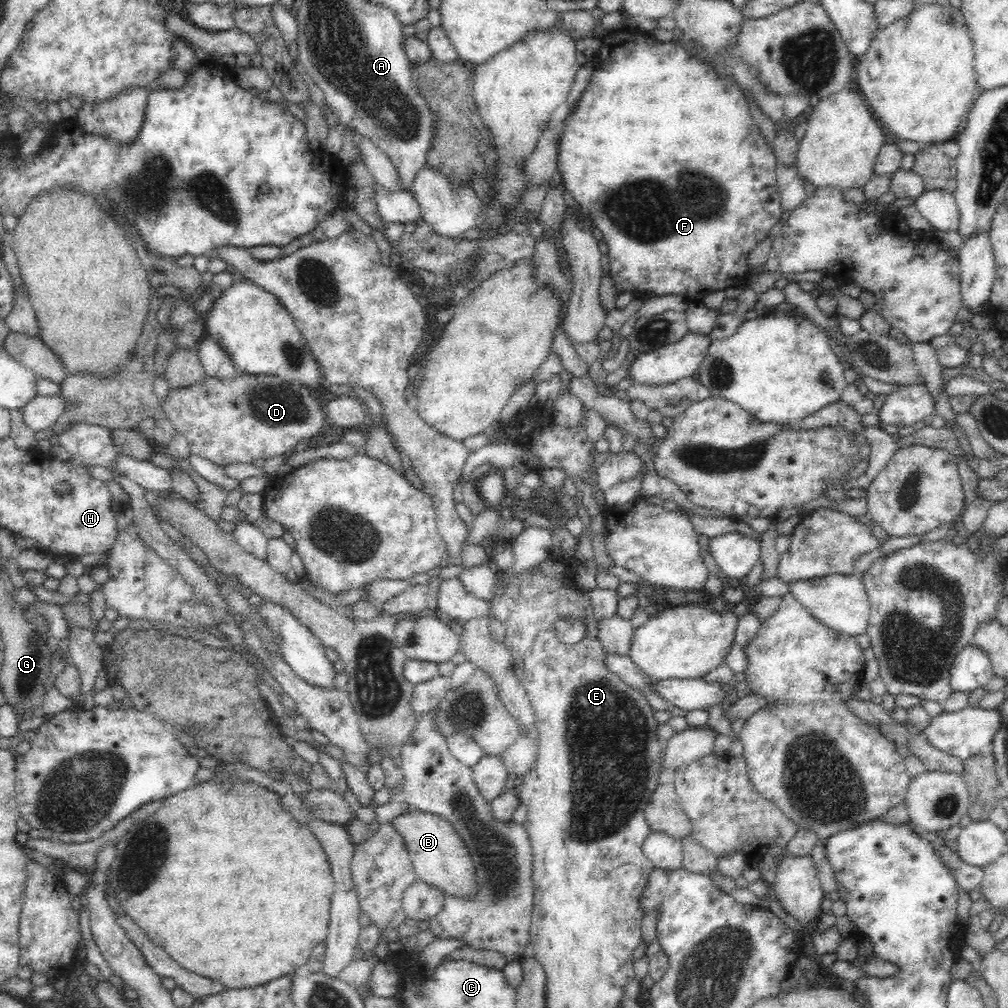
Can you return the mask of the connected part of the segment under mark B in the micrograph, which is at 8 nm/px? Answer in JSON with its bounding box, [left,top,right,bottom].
[390,807,476,896]

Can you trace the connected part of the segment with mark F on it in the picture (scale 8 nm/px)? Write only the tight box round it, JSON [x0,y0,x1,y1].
[556,31,783,298]

